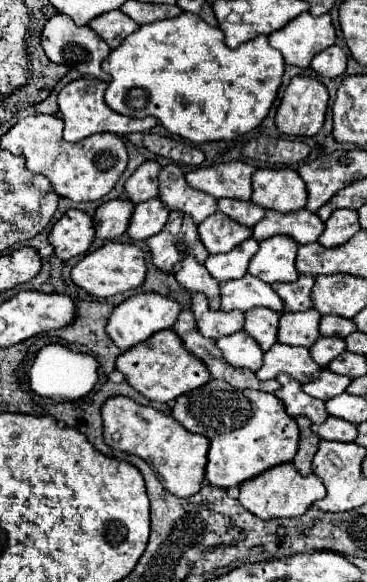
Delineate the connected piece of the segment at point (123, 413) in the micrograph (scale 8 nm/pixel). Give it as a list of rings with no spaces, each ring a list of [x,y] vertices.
[[[122,395],[106,399],[100,413],[104,421],[104,441],[112,449],[146,459],[158,473],[162,485],[176,497],[190,497],[200,491],[210,445],[204,435],[190,433],[170,415],[164,415],[162,411],[156,411],[152,407],[138,405],[136,401]]]

